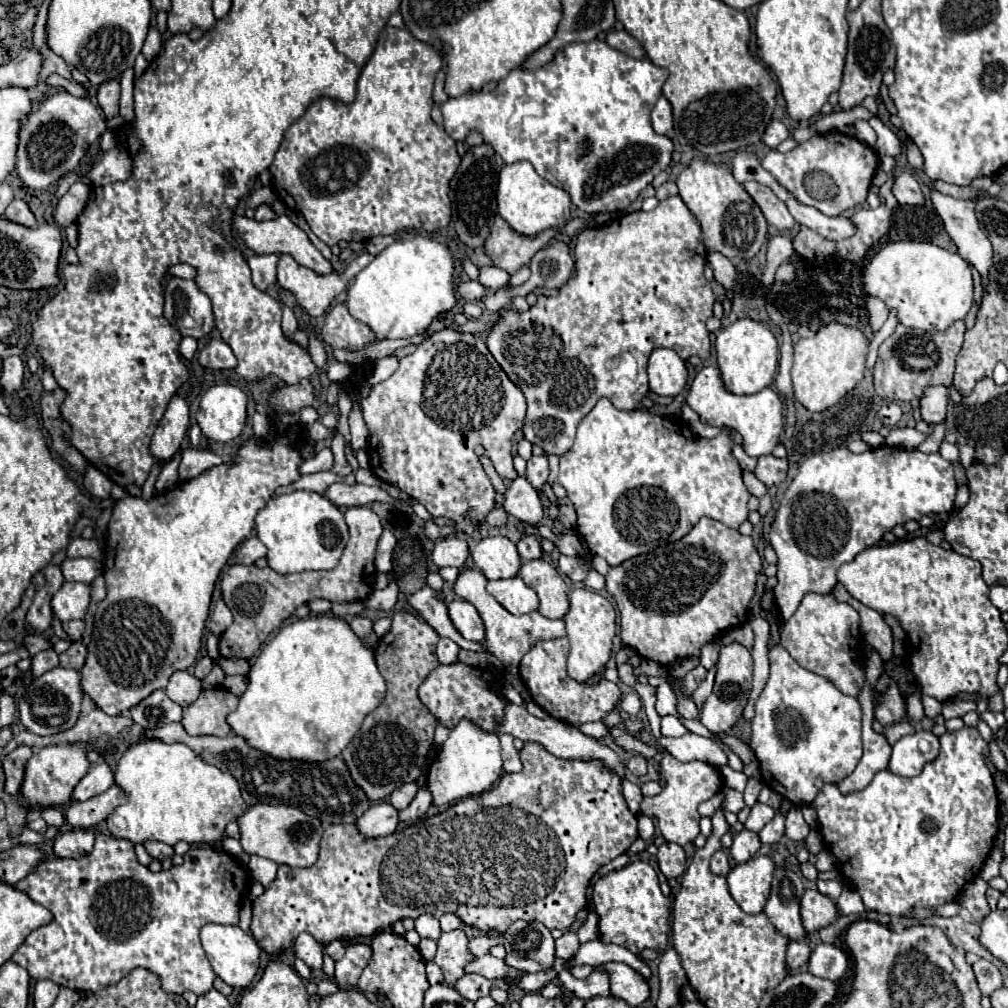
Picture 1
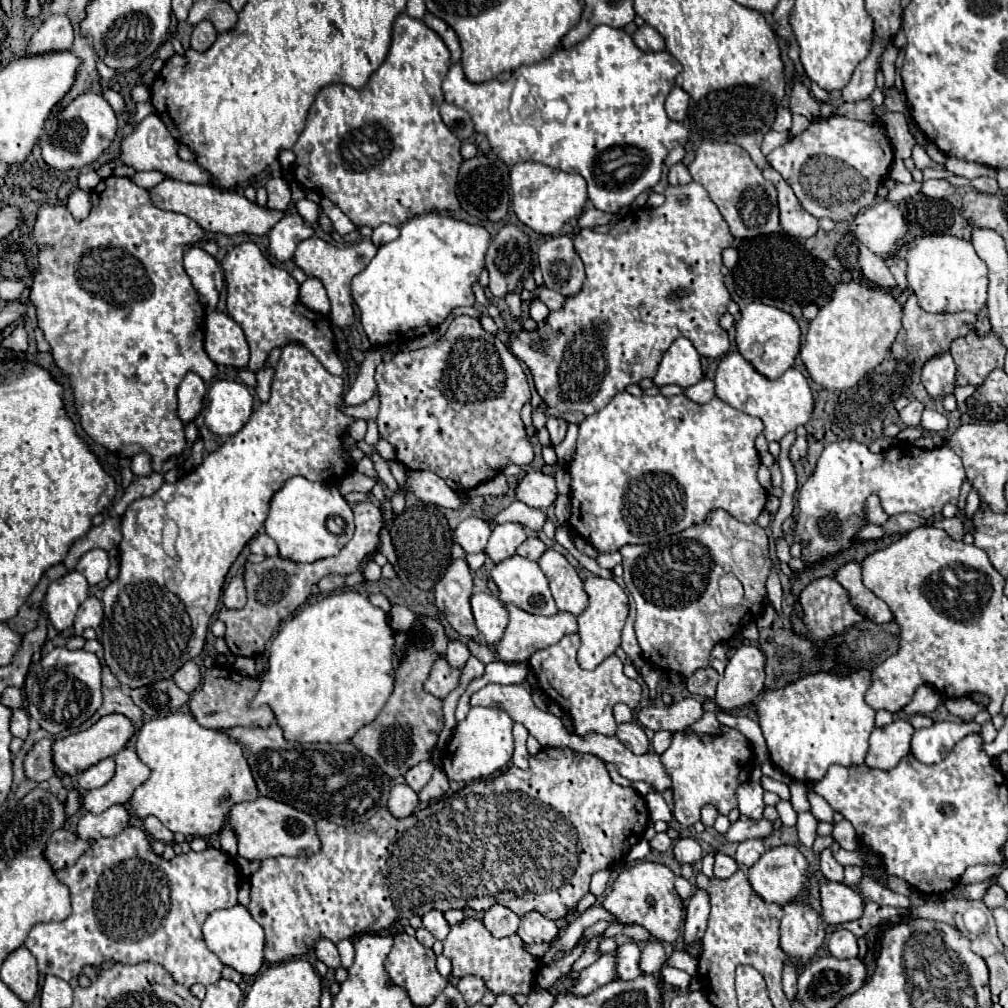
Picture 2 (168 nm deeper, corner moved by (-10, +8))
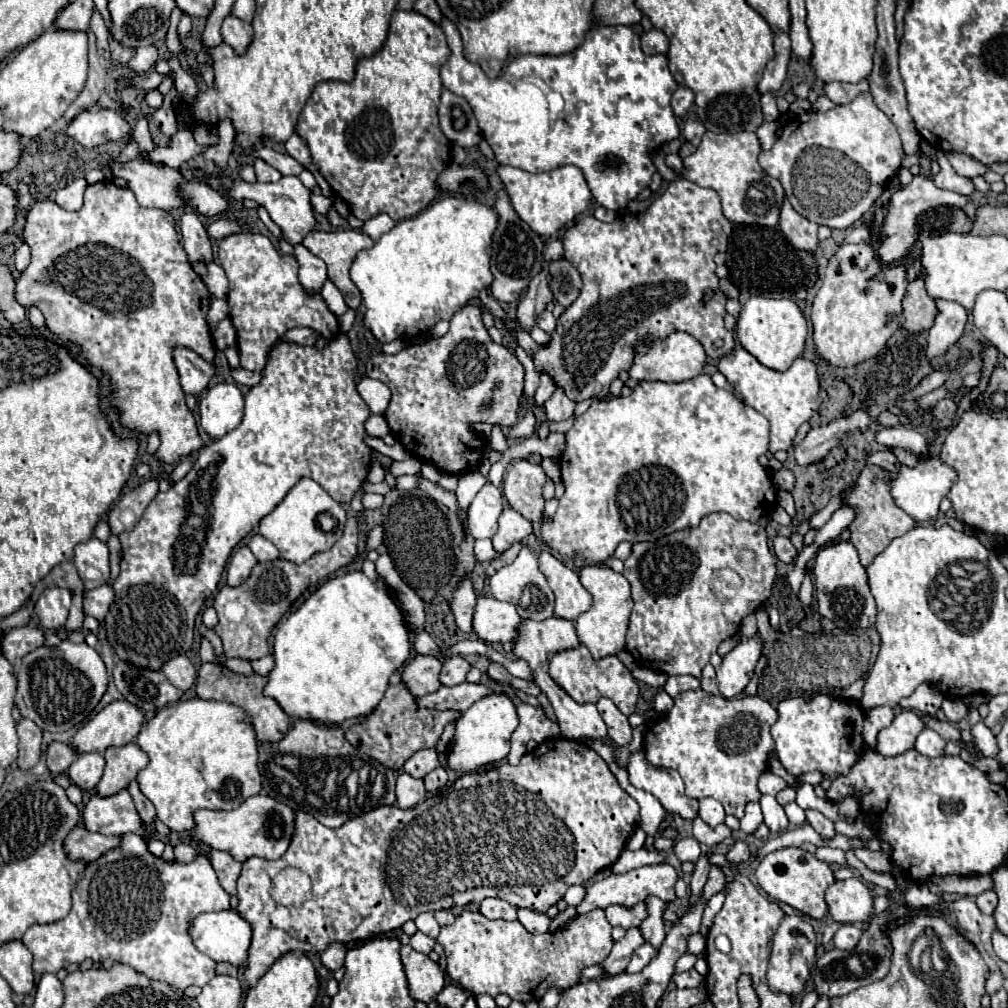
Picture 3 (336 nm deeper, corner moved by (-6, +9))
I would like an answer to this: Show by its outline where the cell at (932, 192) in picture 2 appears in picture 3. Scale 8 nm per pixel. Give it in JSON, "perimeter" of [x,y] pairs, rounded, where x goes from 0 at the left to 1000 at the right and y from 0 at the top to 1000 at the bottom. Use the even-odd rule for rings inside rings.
{"perimeter":[[[934,149],[930,151],[930,161],[932,165],[934,165],[934,171],[932,171],[932,173],[928,175],[928,179],[926,179],[930,187],[943,188],[943,190],[949,190],[949,192],[963,192],[963,190],[967,188],[961,177],[951,175],[951,173],[943,167],[938,151],[934,151]]]}

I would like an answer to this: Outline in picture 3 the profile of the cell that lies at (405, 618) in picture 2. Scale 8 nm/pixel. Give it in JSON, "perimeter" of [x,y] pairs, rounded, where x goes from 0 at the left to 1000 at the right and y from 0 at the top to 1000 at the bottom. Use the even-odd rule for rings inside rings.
{"perimeter":[[[408,623],[410,629],[412,629],[412,635],[410,635],[410,643],[414,649],[430,649],[434,653],[439,653],[436,649],[436,641],[432,639],[432,635],[422,627],[422,625],[414,625],[414,623]]]}

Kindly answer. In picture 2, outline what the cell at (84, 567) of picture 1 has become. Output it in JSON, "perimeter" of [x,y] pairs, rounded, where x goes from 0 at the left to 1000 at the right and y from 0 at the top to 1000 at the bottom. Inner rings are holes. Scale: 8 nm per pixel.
{"perimeter":[[[90,545],[78,553],[78,559],[74,564],[84,570],[88,580],[96,580],[106,572],[108,551],[102,545]]]}

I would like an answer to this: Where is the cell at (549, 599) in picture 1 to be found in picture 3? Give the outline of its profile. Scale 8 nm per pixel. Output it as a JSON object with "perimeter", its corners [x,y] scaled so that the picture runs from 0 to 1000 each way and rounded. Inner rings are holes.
{"perimeter":[[[539,546],[535,550],[535,565],[541,569],[551,589],[551,611],[570,615],[586,603],[586,589],[576,581],[574,569],[563,563],[547,548]]]}

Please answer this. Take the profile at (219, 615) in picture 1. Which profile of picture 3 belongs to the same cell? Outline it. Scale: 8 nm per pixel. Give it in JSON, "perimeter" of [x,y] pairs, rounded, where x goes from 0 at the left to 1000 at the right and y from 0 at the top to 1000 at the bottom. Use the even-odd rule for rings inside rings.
{"perimeter":[[[237,542],[231,552],[229,552],[229,558],[225,562],[225,581],[239,581],[247,569],[249,569],[249,563],[255,560],[255,554],[251,552],[251,548],[245,544],[245,542]]]}

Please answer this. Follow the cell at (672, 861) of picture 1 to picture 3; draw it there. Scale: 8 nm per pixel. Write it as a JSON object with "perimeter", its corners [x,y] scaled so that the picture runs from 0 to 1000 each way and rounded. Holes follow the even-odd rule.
{"perimeter":[[[676,831],[676,833],[672,833],[668,843],[670,843],[670,849],[676,855],[691,855],[693,849],[695,849],[695,841],[693,841],[693,835],[689,831]]]}

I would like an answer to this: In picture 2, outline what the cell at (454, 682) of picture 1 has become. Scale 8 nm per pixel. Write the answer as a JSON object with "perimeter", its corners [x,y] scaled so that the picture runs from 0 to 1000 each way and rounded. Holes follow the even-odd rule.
{"perimeter":[[[436,652],[436,654],[430,658],[430,662],[428,662],[426,674],[422,676],[420,684],[422,684],[424,688],[436,691],[436,693],[441,693],[443,688],[453,682],[455,668],[457,668],[457,666],[445,662],[445,658],[443,658],[439,652]]]}

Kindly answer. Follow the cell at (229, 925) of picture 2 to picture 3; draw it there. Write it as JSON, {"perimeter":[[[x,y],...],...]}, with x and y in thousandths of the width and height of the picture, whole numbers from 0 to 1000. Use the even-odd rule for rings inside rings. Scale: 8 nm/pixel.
{"perimeter":[[[217,903],[197,907],[189,917],[189,931],[197,944],[205,946],[213,954],[227,954],[231,958],[245,958],[245,942],[249,937],[249,919],[235,903]]]}

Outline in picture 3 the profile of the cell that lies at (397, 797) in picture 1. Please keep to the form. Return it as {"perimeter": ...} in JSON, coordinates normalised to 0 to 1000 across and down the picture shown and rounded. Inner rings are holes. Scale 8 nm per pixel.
{"perimeter":[[[426,742],[426,744],[416,744],[412,746],[400,760],[400,764],[404,768],[408,768],[410,772],[420,772],[422,768],[426,768],[430,762],[436,760],[436,754],[434,754],[434,744],[432,742]]]}

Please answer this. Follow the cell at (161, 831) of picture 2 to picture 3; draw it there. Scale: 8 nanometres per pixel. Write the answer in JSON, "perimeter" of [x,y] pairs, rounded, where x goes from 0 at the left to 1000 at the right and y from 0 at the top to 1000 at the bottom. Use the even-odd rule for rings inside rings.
{"perimeter":[[[134,774],[126,780],[126,784],[128,784],[128,788],[130,788],[132,796],[134,796],[134,802],[136,802],[138,810],[140,810],[140,813],[142,813],[144,817],[152,819],[152,817],[154,817],[154,812],[156,812],[156,808],[154,808],[154,800],[140,788],[140,784],[138,784],[138,780],[136,780]]]}

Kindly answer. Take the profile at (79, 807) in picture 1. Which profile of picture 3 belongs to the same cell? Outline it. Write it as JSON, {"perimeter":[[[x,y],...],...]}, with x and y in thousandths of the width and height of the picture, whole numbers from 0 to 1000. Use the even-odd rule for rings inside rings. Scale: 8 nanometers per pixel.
{"perimeter":[[[124,738],[118,742],[104,744],[104,768],[96,778],[96,788],[100,792],[112,790],[126,782],[128,776],[136,772],[136,766],[146,760],[146,748],[136,738]]]}

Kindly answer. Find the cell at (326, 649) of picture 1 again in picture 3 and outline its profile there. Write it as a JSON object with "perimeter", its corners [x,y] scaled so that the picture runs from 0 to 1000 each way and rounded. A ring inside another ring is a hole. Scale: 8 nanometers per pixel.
{"perimeter":[[[350,565],[318,579],[295,607],[275,619],[271,653],[273,663],[261,688],[275,694],[287,712],[336,720],[374,702],[386,671],[406,653],[406,625],[382,577],[368,577]]]}

